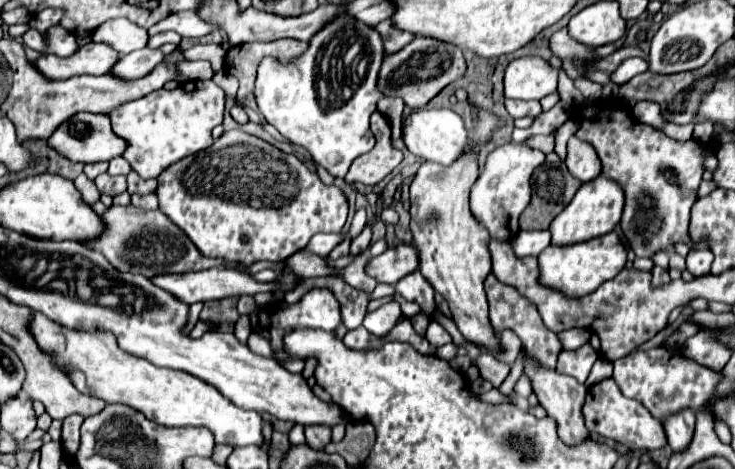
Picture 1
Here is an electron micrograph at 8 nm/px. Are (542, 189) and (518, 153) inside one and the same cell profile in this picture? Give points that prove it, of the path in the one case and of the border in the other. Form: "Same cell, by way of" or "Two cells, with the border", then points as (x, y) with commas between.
Two cells, with the border (520, 230), (519, 219), (521, 218), (523, 211), (529, 206), (532, 197), (531, 177), (533, 176), (533, 173), (545, 162)

